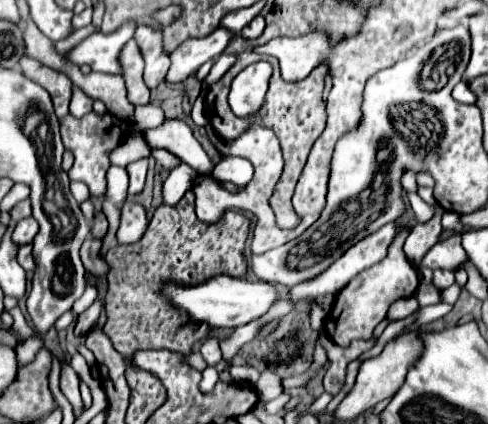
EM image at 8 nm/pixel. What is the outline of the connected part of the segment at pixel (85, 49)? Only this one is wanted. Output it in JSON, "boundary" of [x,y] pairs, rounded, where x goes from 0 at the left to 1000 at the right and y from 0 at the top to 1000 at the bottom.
{"boundary":[[[264,50],[260,59],[244,64],[244,73],[211,83],[191,78],[158,111],[150,111],[137,130],[154,153],[182,153],[191,167],[203,172],[248,172],[248,153],[240,144],[244,116],[273,87],[277,54]]]}

